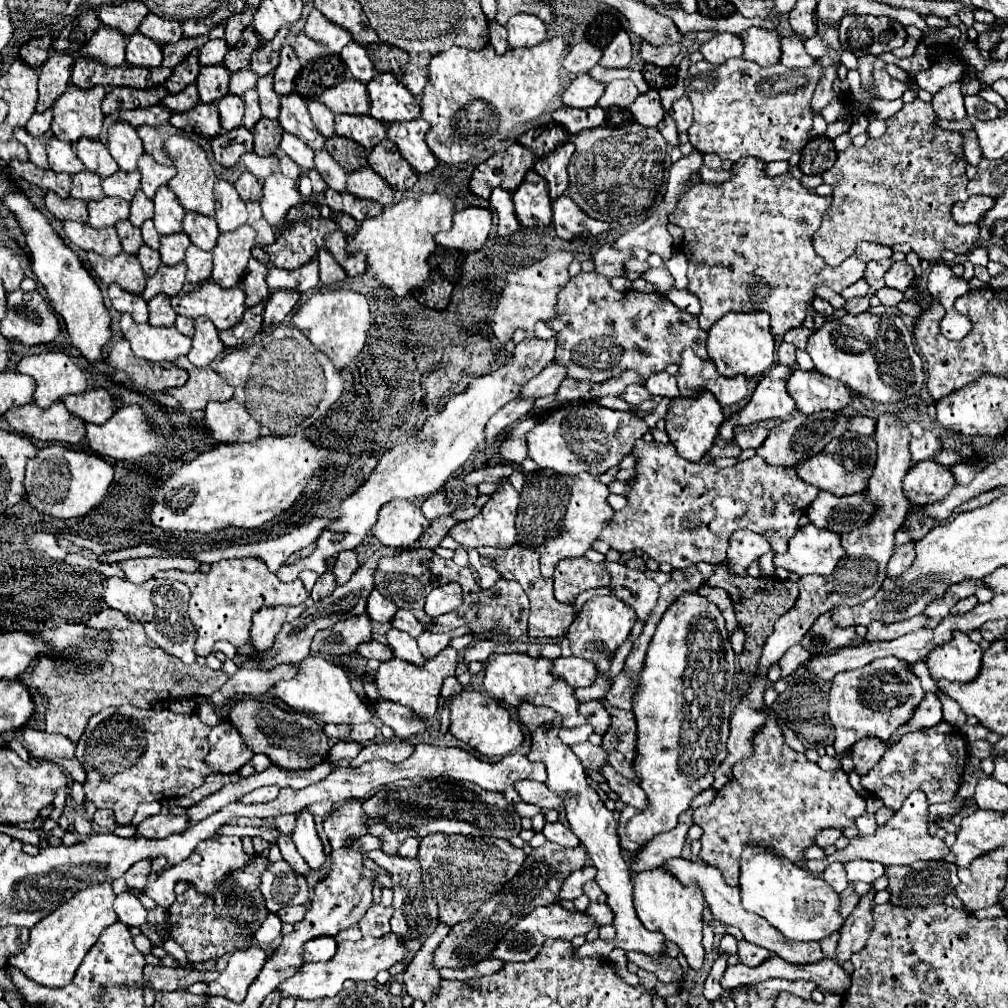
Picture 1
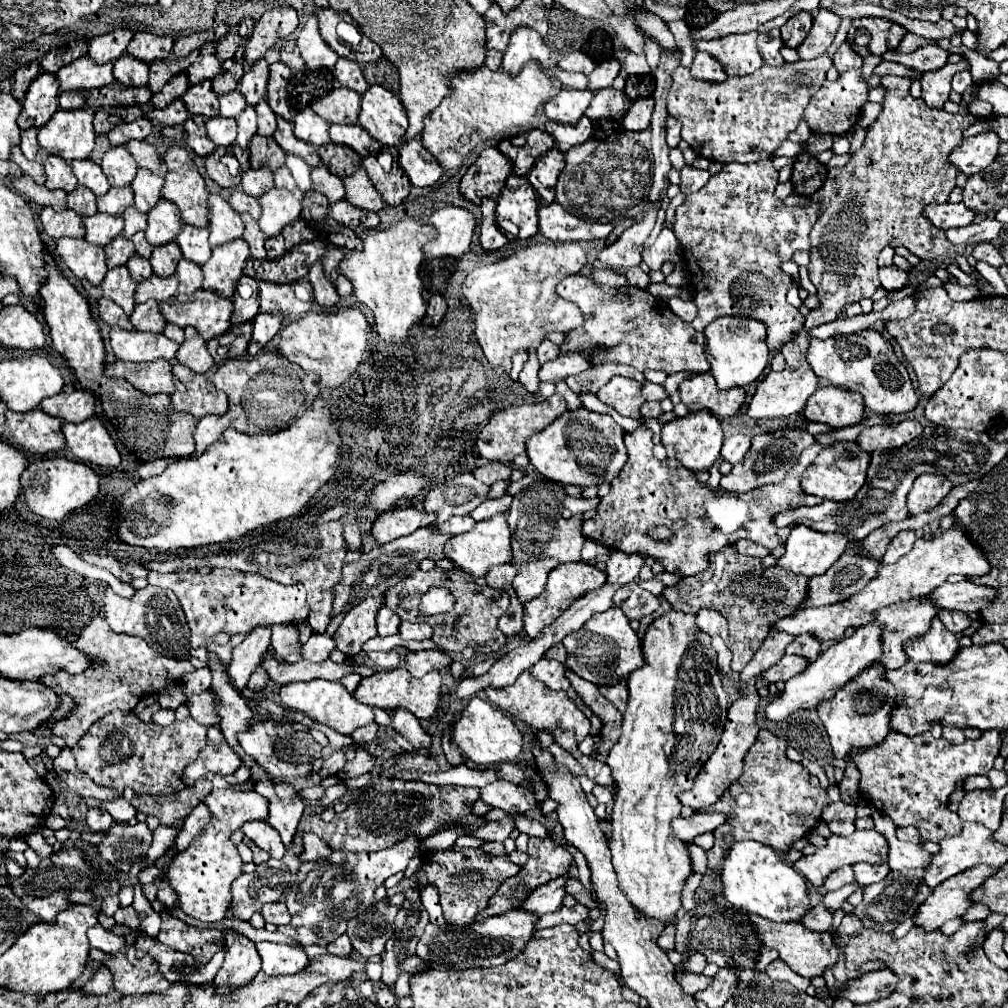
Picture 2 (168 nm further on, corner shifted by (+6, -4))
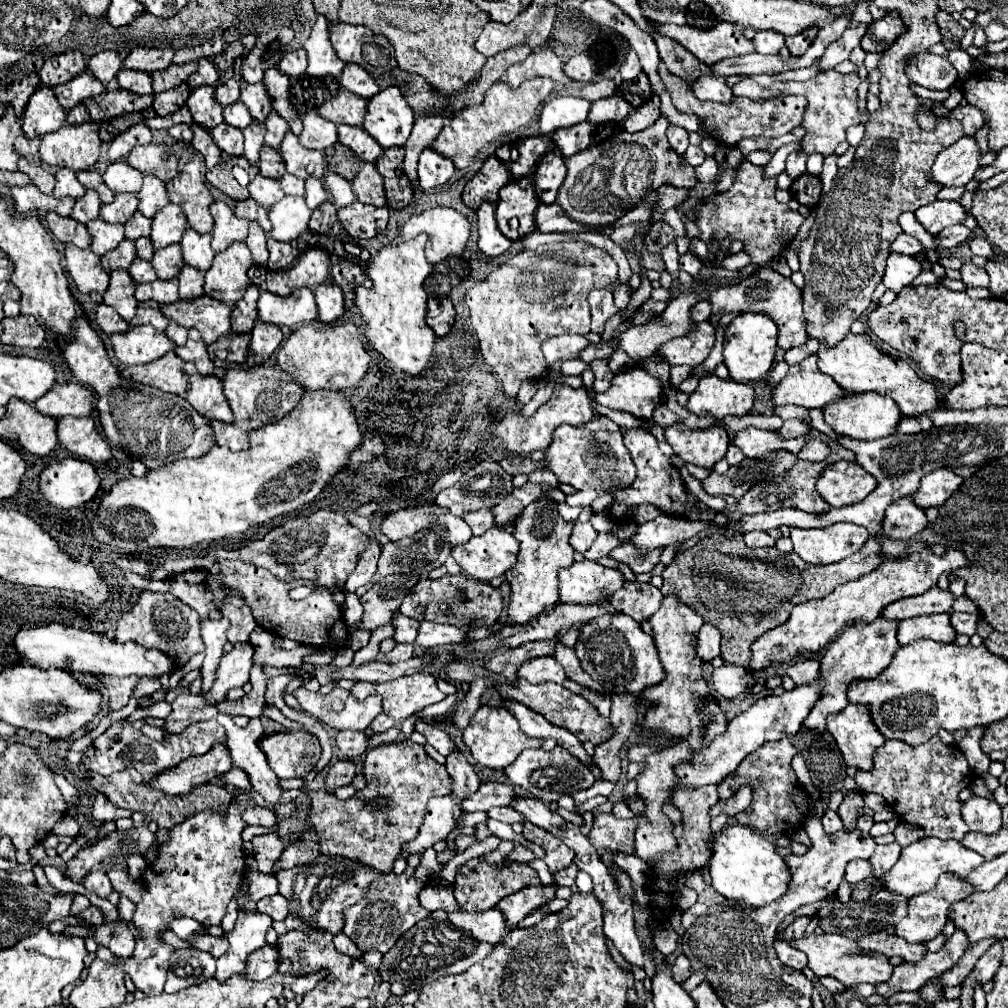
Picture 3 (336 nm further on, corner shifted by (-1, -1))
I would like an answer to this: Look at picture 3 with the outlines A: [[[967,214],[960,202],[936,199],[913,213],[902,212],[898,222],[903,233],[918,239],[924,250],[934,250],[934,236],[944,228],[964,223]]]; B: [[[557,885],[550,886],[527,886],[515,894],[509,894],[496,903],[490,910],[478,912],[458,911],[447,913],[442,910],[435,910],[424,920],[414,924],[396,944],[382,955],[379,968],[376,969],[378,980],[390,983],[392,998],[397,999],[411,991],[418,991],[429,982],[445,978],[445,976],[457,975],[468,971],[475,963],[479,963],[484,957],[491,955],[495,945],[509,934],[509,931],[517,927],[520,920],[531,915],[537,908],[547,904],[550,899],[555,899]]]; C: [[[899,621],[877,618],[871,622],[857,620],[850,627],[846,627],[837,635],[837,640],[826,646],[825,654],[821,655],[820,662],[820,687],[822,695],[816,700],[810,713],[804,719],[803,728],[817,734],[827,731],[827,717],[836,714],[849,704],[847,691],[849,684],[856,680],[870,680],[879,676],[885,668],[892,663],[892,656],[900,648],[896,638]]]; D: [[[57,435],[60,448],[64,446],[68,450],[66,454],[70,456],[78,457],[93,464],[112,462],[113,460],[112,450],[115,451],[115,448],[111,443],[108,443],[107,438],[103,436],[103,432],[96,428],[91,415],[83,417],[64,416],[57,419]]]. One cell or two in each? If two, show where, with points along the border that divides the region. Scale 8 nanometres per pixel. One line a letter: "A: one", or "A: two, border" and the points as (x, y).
A: two, border (913, 212), (917, 221), (933, 236)
B: two, border (494, 907), (502, 913), (504, 920), (509, 925), (516, 925)
C: one
D: one

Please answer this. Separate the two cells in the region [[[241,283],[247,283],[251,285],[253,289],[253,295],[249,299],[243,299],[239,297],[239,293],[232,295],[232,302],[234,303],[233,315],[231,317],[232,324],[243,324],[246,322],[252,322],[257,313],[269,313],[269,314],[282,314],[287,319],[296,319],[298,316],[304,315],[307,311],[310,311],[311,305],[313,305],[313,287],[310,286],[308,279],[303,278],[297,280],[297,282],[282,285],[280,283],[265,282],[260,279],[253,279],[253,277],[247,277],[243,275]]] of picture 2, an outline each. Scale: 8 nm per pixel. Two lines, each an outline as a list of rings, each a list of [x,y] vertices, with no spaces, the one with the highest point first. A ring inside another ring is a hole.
[[[243,275],[243,277],[240,278],[241,283],[247,283],[247,285],[251,285],[251,289],[253,289],[253,295],[251,295],[249,299],[243,299],[243,297],[239,297],[239,293],[236,292],[232,295],[232,302],[234,303],[233,315],[231,317],[232,324],[252,322],[257,313],[260,313],[258,279],[247,277],[247,275]]]
[[[308,279],[282,285],[280,283],[259,282],[259,310],[262,313],[282,314],[287,319],[296,319],[310,311],[313,305],[313,287]]]

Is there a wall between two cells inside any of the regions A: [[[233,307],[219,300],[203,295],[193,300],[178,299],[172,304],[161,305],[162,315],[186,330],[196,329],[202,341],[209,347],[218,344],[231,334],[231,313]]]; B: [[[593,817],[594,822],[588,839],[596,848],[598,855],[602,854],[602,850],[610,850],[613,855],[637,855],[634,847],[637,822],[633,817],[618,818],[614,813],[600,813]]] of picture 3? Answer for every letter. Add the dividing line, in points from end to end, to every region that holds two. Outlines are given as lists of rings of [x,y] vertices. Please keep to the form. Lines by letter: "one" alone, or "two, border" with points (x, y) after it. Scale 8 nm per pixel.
A: one
B: one

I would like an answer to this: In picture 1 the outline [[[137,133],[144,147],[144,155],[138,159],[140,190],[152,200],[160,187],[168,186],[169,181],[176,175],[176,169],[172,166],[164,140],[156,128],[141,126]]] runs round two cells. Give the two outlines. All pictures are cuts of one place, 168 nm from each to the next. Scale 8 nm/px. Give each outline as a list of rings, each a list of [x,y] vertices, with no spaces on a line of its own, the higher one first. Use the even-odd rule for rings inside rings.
[[[141,126],[137,129],[139,138],[141,138],[144,147],[144,154],[155,159],[160,165],[172,166],[172,161],[164,146],[164,140],[160,133],[151,126]]]
[[[144,154],[138,159],[138,173],[141,174],[140,190],[152,200],[160,187],[168,186],[169,181],[176,175],[176,169],[175,166],[160,165]]]

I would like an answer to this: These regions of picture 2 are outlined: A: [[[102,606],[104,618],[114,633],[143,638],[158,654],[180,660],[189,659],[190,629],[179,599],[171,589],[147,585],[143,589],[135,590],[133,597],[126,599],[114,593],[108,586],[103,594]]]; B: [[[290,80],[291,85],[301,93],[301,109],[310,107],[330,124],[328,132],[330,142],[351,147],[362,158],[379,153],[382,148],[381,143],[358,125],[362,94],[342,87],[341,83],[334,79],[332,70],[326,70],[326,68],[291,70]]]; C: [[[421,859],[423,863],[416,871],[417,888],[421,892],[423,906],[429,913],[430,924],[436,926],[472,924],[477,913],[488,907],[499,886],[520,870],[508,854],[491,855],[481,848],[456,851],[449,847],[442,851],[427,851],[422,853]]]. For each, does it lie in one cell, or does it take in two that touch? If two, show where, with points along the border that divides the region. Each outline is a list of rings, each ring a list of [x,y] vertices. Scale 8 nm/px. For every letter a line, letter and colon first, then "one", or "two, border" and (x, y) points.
A: one
B: two, border (330, 124), (344, 124), (357, 124)
C: two, border (420, 890), (427, 885), (432, 885), (435, 888), (442, 917), (446, 923)

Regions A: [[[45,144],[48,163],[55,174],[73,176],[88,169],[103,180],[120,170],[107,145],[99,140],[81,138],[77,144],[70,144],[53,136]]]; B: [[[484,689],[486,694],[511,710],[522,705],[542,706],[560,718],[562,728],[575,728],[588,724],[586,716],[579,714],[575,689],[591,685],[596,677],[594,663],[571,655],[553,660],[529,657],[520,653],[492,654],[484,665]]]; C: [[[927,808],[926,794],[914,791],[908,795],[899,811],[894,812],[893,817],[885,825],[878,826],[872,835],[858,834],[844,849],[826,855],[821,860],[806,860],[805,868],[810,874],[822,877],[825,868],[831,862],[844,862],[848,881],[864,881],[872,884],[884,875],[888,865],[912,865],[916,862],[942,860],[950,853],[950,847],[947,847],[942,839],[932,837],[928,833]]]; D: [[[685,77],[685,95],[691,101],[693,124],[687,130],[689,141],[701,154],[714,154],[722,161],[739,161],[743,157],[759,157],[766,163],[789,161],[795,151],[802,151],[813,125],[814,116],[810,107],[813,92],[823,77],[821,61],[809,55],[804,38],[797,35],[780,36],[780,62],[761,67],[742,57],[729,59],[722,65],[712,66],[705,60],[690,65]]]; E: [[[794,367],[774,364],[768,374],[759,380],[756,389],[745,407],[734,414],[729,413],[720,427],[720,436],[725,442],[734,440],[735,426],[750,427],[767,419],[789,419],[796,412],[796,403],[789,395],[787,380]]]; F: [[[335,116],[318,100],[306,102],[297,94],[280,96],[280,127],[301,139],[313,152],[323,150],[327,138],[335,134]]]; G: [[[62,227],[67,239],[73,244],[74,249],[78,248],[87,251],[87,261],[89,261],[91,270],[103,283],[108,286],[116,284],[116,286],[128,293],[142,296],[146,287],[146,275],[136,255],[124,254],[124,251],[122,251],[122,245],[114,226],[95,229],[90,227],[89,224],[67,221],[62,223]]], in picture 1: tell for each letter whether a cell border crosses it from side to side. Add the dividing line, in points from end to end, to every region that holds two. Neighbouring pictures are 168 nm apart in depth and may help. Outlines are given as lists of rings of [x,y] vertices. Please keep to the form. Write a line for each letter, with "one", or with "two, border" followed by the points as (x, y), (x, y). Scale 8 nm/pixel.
A: two, border (74, 144), (76, 156), (85, 168)
B: two, border (552, 660), (550, 673), (555, 677), (561, 678), (573, 690)
C: two, border (844, 863), (848, 860), (863, 858), (875, 860), (885, 866)
D: two, border (814, 60), (806, 67), (789, 67), (780, 62)
E: one
F: two, border (308, 102), (307, 109), (310, 119), (318, 133), (325, 140)
G: two, border (121, 250), (112, 258), (105, 258), (93, 250), (87, 252)

